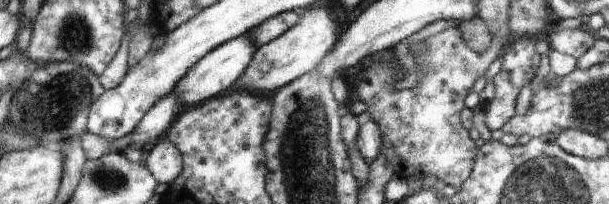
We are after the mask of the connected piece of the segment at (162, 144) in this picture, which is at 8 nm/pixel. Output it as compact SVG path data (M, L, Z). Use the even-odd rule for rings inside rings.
M161 138L154 143L153 149L145 160L145 166L158 183L167 186L179 176L183 168L182 156L172 142Z

